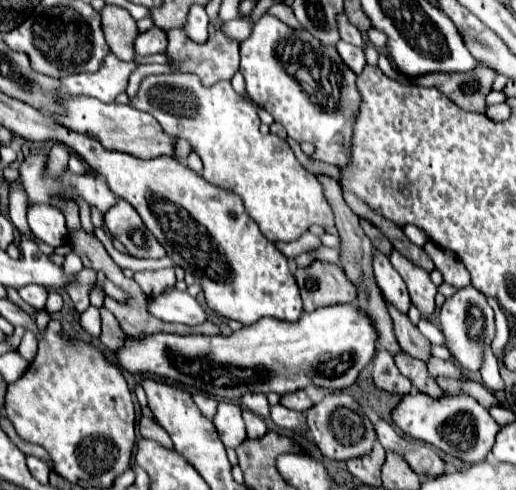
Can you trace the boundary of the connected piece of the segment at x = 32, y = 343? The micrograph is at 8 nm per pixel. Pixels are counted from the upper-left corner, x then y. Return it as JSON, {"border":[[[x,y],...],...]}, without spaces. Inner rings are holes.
{"border":[[[25,329],[25,334],[21,340],[21,343],[17,351],[28,362],[32,362],[37,354],[37,350],[38,350],[38,341],[35,335],[28,329]]]}

